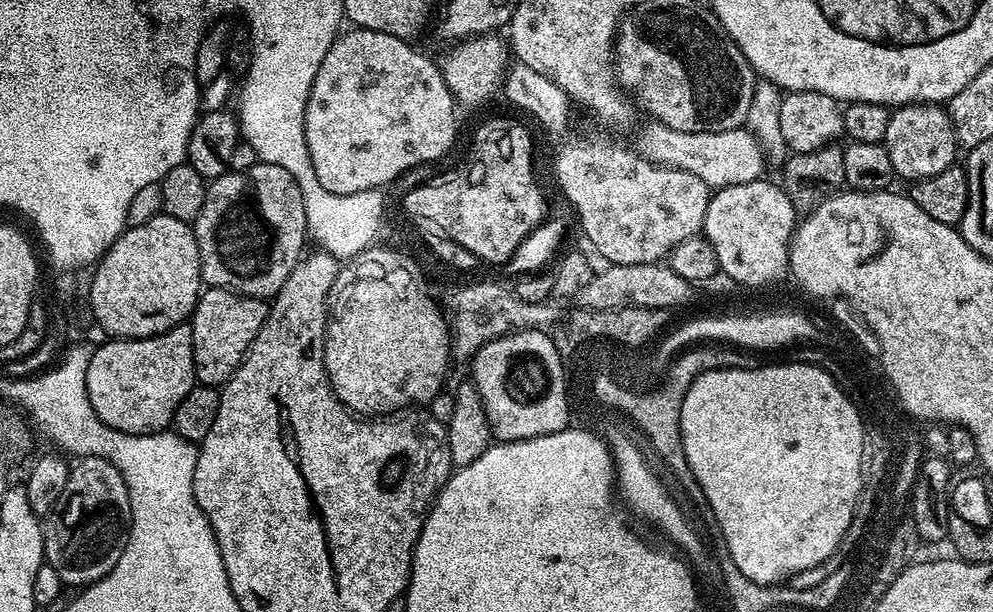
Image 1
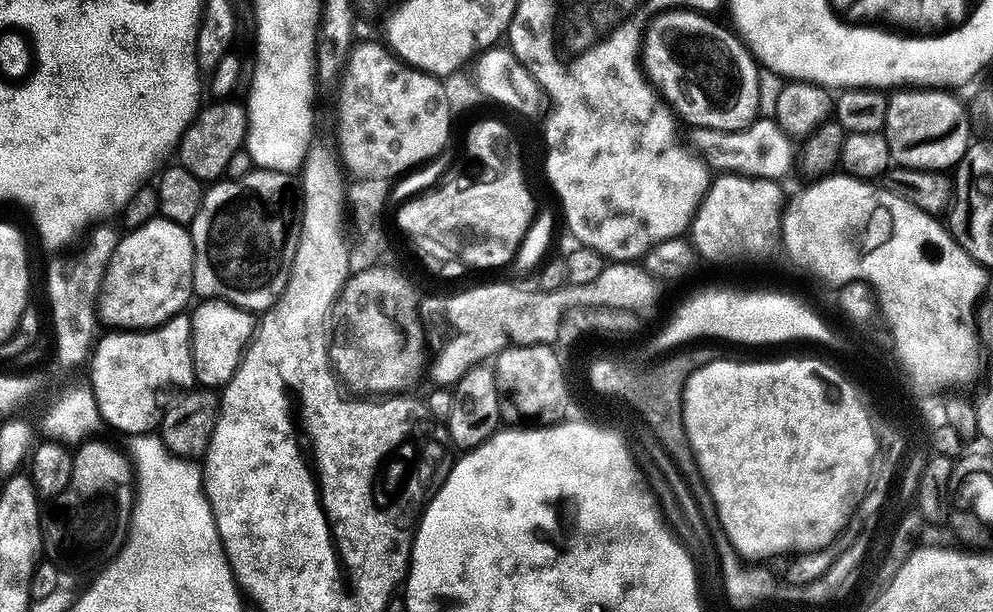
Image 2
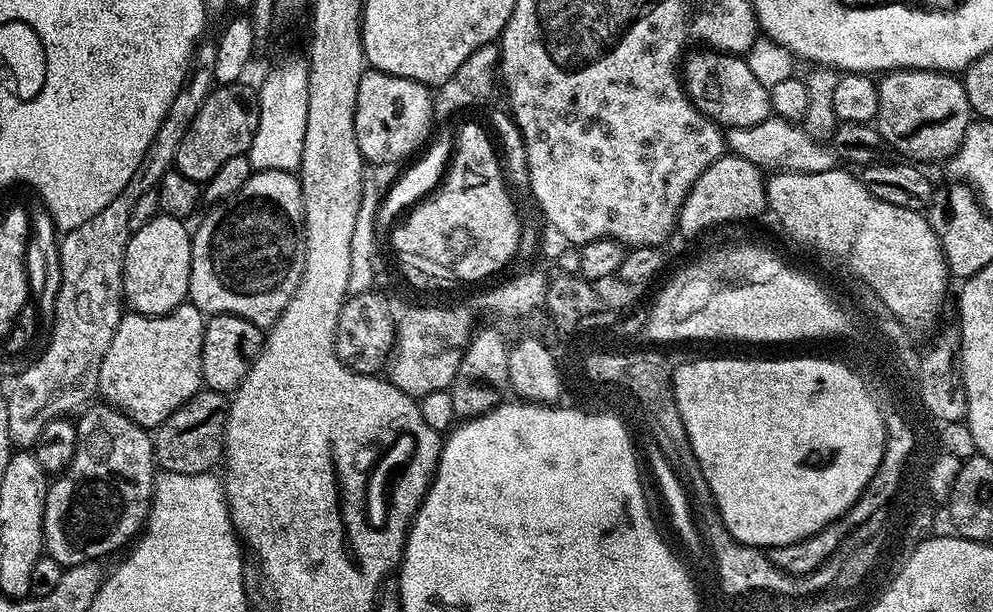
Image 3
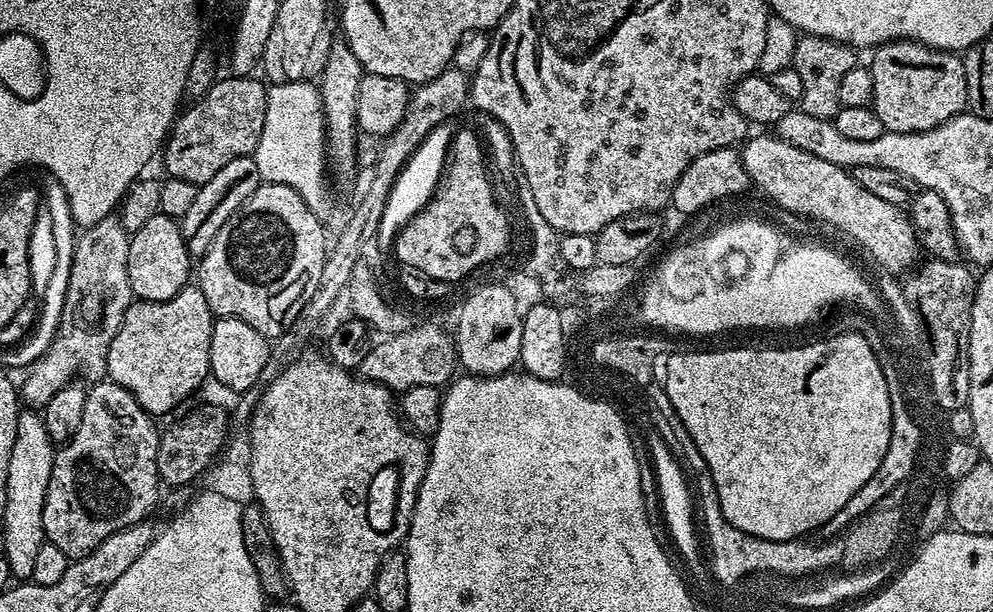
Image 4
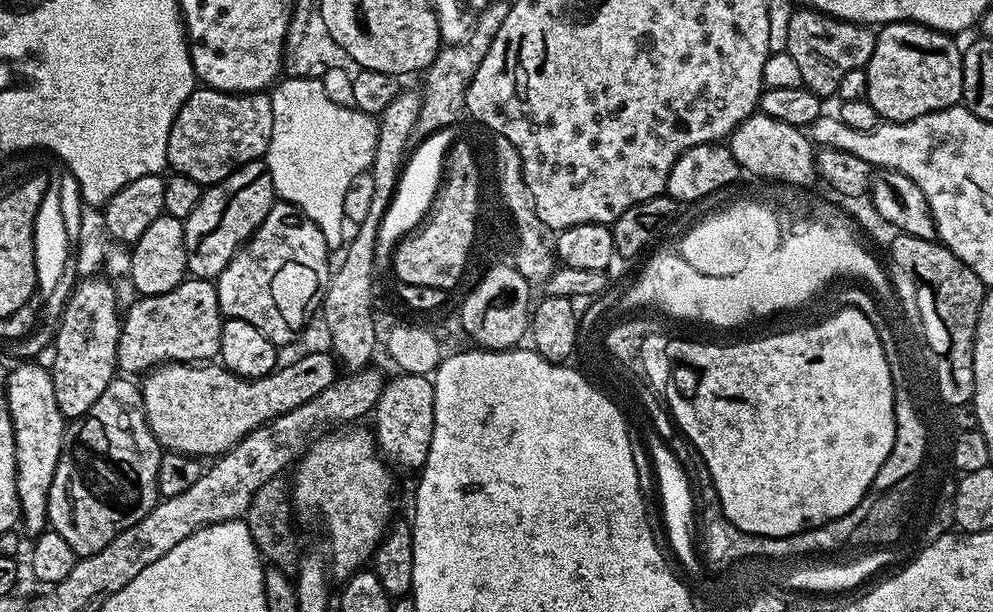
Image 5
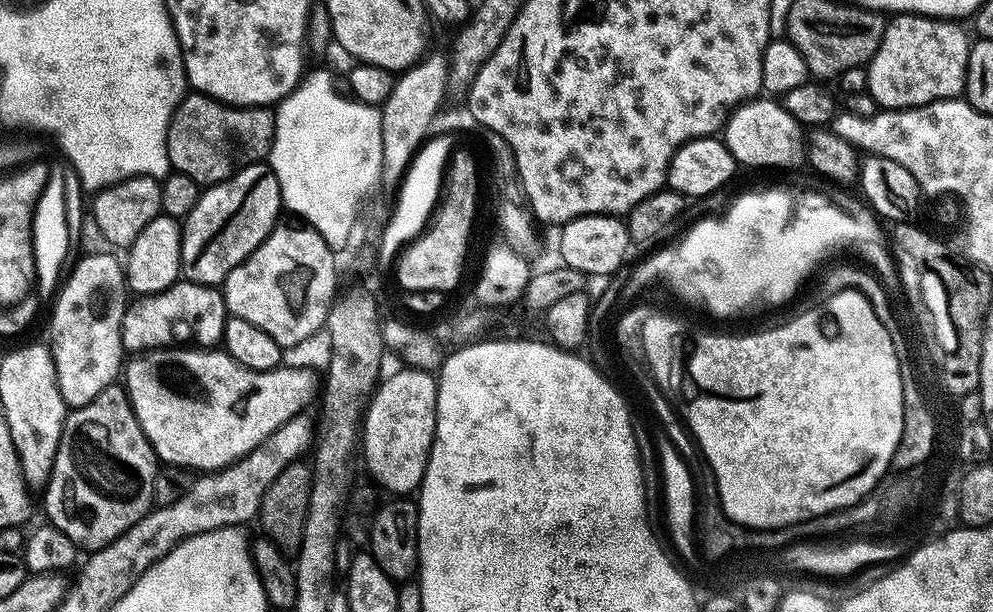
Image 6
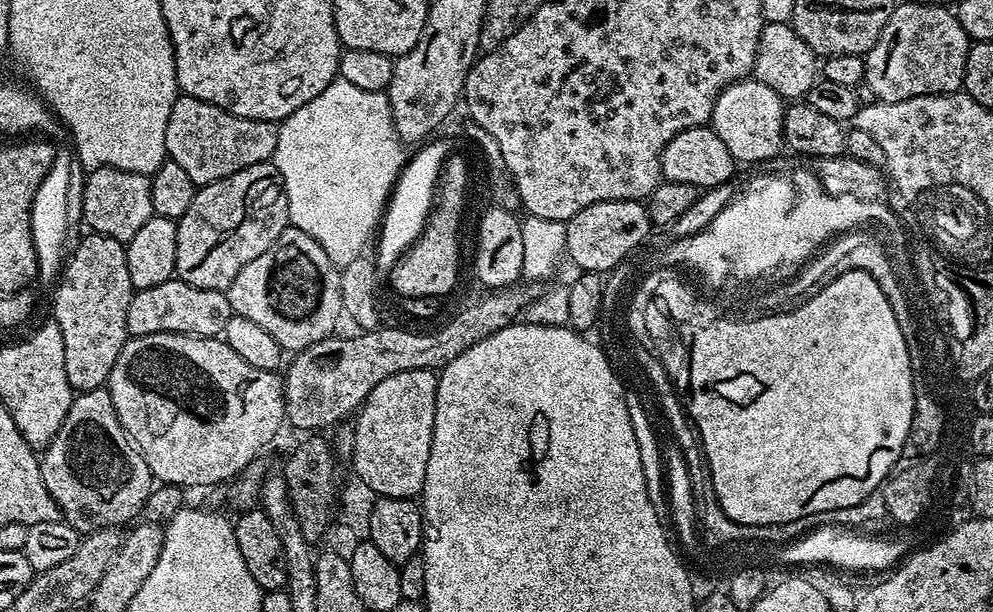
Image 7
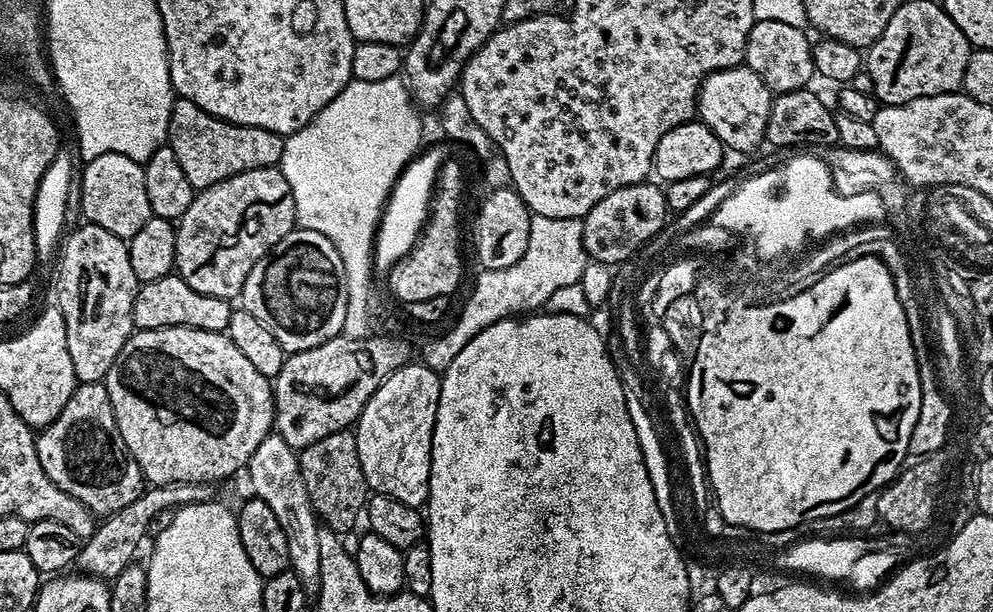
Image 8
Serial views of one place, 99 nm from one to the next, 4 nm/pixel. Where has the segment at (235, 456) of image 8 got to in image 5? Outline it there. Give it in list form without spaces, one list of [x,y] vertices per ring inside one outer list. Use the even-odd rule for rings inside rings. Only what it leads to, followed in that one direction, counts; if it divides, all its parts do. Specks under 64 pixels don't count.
[[[331,351],[308,354],[299,358],[292,366],[277,367],[275,372],[257,380],[243,380],[241,376],[235,376],[216,362],[161,364],[160,367],[151,369],[142,380],[144,416],[161,449],[180,452],[193,458],[205,458],[204,456],[219,458],[255,428],[261,428],[275,416],[281,416],[310,402],[310,398],[314,398],[319,392],[326,390],[326,386],[335,382],[337,375],[338,360]]]

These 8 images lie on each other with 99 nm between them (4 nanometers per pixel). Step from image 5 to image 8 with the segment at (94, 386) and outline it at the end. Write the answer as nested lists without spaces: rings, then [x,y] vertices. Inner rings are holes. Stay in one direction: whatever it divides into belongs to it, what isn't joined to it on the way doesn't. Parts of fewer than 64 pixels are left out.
[[[84,222],[67,233],[58,252],[60,273],[56,276],[56,296],[66,322],[66,350],[74,362],[74,374],[81,384],[98,384],[114,366],[114,358],[132,337],[132,311],[138,281],[130,266],[125,241],[110,230]]]

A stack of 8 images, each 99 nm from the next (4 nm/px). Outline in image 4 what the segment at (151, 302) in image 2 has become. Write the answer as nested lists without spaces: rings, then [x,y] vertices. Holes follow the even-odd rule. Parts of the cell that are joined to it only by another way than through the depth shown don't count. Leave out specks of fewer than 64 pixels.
[[[155,216],[142,226],[142,230],[131,233],[129,242],[129,282],[132,287],[132,294],[136,300],[169,300],[174,298],[189,283],[188,263],[190,257],[188,247],[184,241],[184,235],[180,232],[180,225],[169,216]]]

